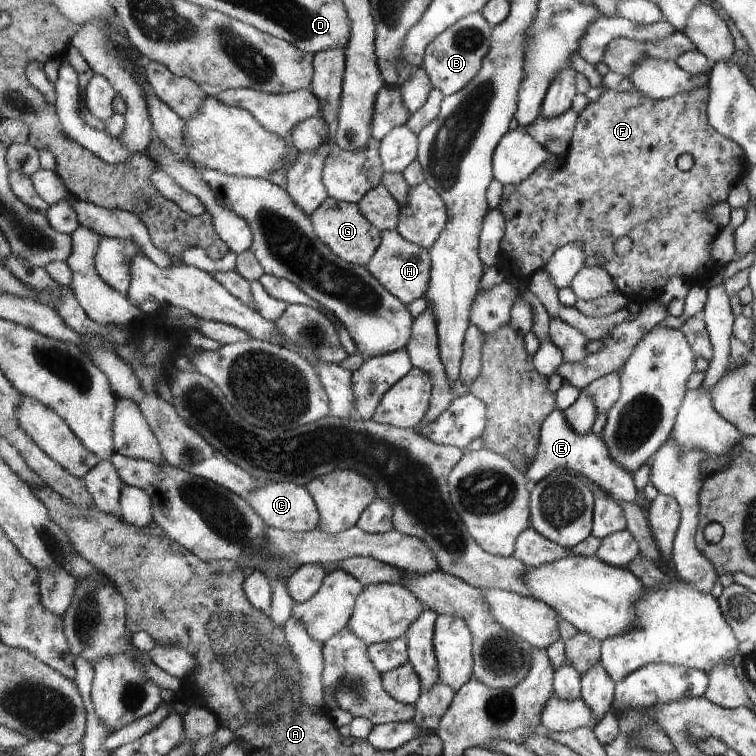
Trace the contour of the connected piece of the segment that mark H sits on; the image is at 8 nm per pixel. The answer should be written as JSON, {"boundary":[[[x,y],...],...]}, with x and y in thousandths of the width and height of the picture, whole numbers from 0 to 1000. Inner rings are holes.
{"boundary":[[[526,303],[505,308],[503,329],[499,331],[485,353],[517,389],[524,390],[530,399],[536,401],[536,405],[544,405],[546,399],[563,394],[571,368],[569,331],[541,320],[528,310]]]}

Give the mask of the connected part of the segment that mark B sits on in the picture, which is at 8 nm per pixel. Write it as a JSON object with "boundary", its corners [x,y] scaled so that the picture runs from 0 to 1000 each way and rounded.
{"boundary":[[[636,16],[611,24],[575,50],[566,61],[561,77],[561,89],[574,116],[583,119],[591,128],[618,115],[636,95],[640,79],[649,66],[651,40],[651,32]]]}

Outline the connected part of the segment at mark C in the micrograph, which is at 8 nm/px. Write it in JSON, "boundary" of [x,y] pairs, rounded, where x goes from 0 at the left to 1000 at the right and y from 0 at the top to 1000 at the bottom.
{"boundary":[[[349,638],[328,661],[354,696],[390,704],[425,702],[425,680],[405,643],[390,639]]]}

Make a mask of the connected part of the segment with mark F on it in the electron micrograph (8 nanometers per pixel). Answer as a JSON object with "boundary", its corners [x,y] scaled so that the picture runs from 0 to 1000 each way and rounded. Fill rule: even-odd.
{"boundary":[[[935,110],[906,124],[896,124],[877,132],[860,131],[857,126],[848,124],[848,120],[841,120],[840,118],[835,119],[835,122],[798,119],[795,122],[795,130],[790,135],[779,136],[776,143],[765,152],[759,183],[753,196],[750,196],[749,213],[739,225],[726,225],[724,220],[716,218],[693,239],[683,245],[667,245],[665,265],[663,266],[660,278],[665,280],[665,286],[671,291],[671,299],[668,299],[668,307],[671,310],[668,310],[668,317],[663,323],[663,341],[665,345],[660,349],[660,354],[667,358],[668,348],[675,348],[676,351],[683,349],[683,366],[697,372],[704,365],[708,365],[713,357],[718,357],[729,347],[729,341],[734,339],[734,335],[741,328],[766,320],[771,325],[776,341],[784,340],[786,337],[794,340],[790,352],[806,362],[806,368],[808,368],[815,385],[828,392],[832,398],[840,402],[851,403],[853,397],[868,396],[877,386],[882,370],[890,368],[890,365],[903,368],[913,378],[917,376],[923,378],[935,376],[938,364],[943,360],[943,353],[947,352],[938,333],[938,323],[948,312],[952,303],[948,299],[943,299],[943,294],[933,286],[933,275],[938,270],[946,270],[946,267],[959,267],[967,246],[975,242],[988,226],[987,212],[984,210],[980,196],[972,188],[967,188],[964,183],[959,183],[947,172],[943,172],[943,168],[937,163],[933,148],[935,131]],[[901,204],[911,204],[917,213],[914,222],[907,226],[898,225],[893,218],[893,212]],[[821,312],[832,312],[837,323],[835,323],[835,328],[832,328],[829,336],[816,339],[811,333],[811,320],[813,320],[813,315],[821,315]]]}

